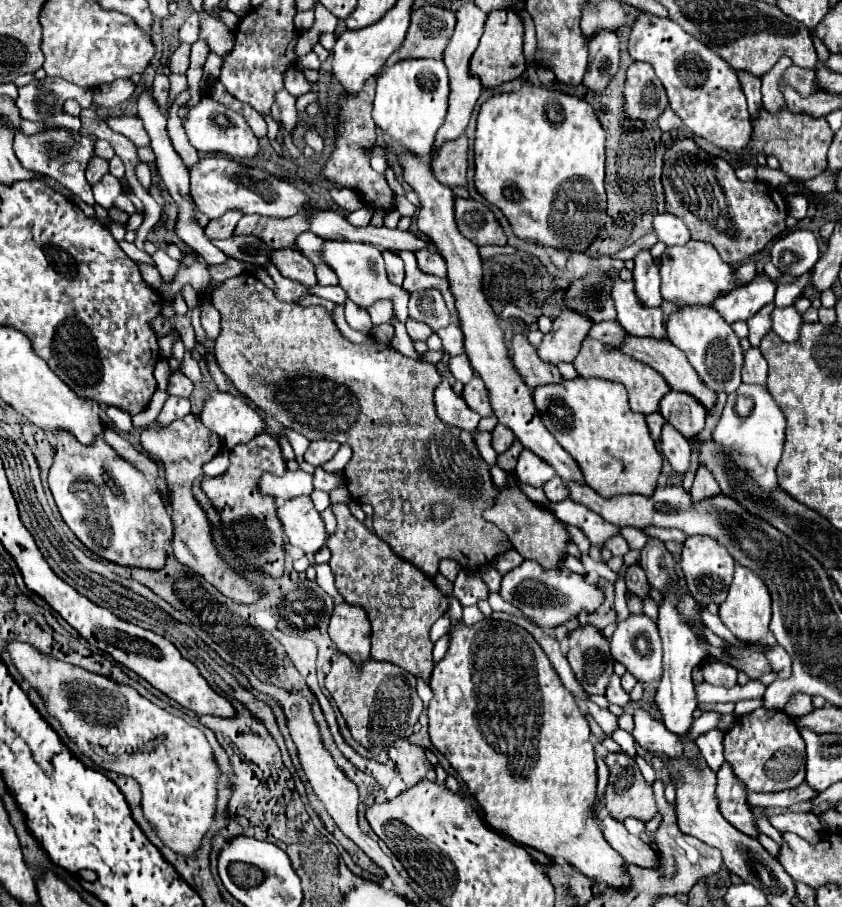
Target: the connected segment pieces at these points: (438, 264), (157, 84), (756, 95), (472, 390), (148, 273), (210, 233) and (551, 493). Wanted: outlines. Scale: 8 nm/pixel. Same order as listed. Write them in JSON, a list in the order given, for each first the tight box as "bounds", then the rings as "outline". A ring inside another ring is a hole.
[{"bounds":[416,249,446,277],"outline":[[[420,249],[416,253],[416,259],[418,259],[418,267],[424,273],[430,273],[436,277],[446,277],[446,261],[436,249]]]},{"bounds":[152,73,170,107],"outline":[[[156,73],[156,77],[154,77],[154,83],[152,83],[152,91],[154,91],[154,99],[158,101],[158,105],[160,105],[160,107],[164,107],[166,99],[168,99],[168,87],[170,87],[168,75]]]},{"bounds":[736,70,762,117],"outline":[[[742,70],[736,71],[736,74],[746,97],[749,113],[755,117],[762,105],[761,78]]]},{"bounds":[462,373,494,417],"outline":[[[474,373],[472,381],[468,385],[464,385],[462,397],[468,403],[468,407],[474,409],[478,415],[482,415],[482,417],[494,415],[492,405],[490,405],[490,397],[488,397],[488,389],[486,389],[486,385],[478,373]]]},{"bounds":[138,263,160,291],"outline":[[[138,263],[140,265],[140,273],[142,273],[142,277],[144,277],[144,281],[152,287],[152,289],[156,289],[158,291],[158,287],[160,287],[160,273],[158,273],[158,269],[156,267],[152,267],[152,265],[146,265],[146,263]]]},{"bounds":[206,213,244,241],"outline":[[[226,213],[224,217],[218,217],[218,219],[212,219],[208,225],[206,225],[206,237],[210,241],[214,239],[228,239],[236,227],[236,223],[242,219],[244,213]]]},{"bounds":[542,475,570,503],"outline":[[[558,475],[552,481],[548,481],[542,489],[544,489],[546,497],[550,499],[550,503],[558,503],[558,501],[570,499],[570,489],[568,489],[568,485]]]}]

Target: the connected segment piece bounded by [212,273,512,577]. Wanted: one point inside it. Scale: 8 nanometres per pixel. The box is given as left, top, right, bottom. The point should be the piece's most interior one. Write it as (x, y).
(292, 362)

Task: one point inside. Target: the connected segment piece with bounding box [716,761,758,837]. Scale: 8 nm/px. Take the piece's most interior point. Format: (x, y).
(731, 794)

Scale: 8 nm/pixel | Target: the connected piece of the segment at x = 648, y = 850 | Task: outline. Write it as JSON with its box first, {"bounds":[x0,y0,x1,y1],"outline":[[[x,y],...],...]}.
{"bounds":[600,815,658,867],"outline":[[[606,815],[600,825],[606,841],[612,845],[614,851],[622,855],[626,863],[634,863],[640,867],[654,867],[658,863],[656,851],[650,845],[646,845],[640,837],[630,835],[626,827],[616,819],[612,819],[610,815]]]}

